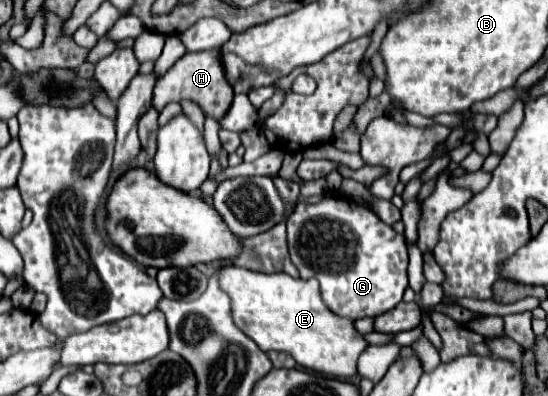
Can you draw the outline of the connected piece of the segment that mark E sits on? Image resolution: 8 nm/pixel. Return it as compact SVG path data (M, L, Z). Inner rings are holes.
M230 266L220 272L220 288L232 300L232 316L236 326L264 352L286 352L298 366L336 378L350 378L358 374L356 362L368 342L354 328L352 318L344 318L328 310L320 296L316 278L302 280L284 272L260 274Z

